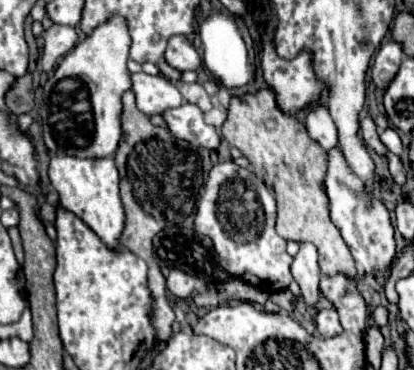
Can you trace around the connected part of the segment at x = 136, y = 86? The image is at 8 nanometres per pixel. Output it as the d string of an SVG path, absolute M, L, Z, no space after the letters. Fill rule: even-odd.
M137 72L131 74L131 82L133 82L131 90L137 96L137 108L147 116L161 114L163 110L183 104L183 96L179 94L179 90L173 86L171 80L167 80L161 74L149 76L145 72Z

